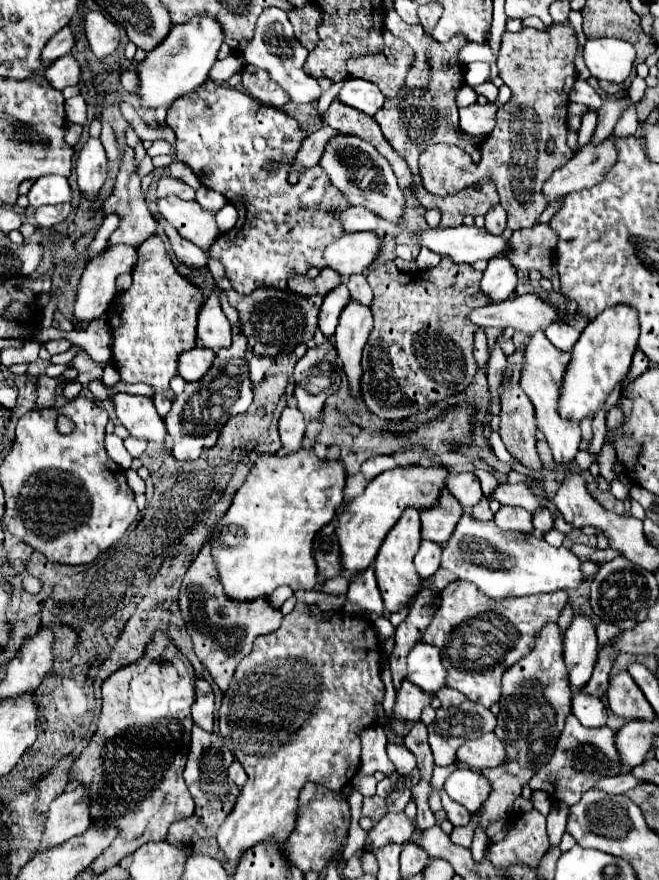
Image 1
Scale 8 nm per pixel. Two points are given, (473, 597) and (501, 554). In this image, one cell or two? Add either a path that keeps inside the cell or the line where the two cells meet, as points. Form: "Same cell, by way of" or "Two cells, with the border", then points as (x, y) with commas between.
Two cells, with the border (458, 580), (471, 581), (480, 588), (480, 591), (496, 599), (548, 594), (566, 590)

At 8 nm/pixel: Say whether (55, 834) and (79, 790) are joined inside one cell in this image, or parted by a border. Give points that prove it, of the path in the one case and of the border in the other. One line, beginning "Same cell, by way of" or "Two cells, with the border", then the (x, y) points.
Same cell, by way of (62, 816)

